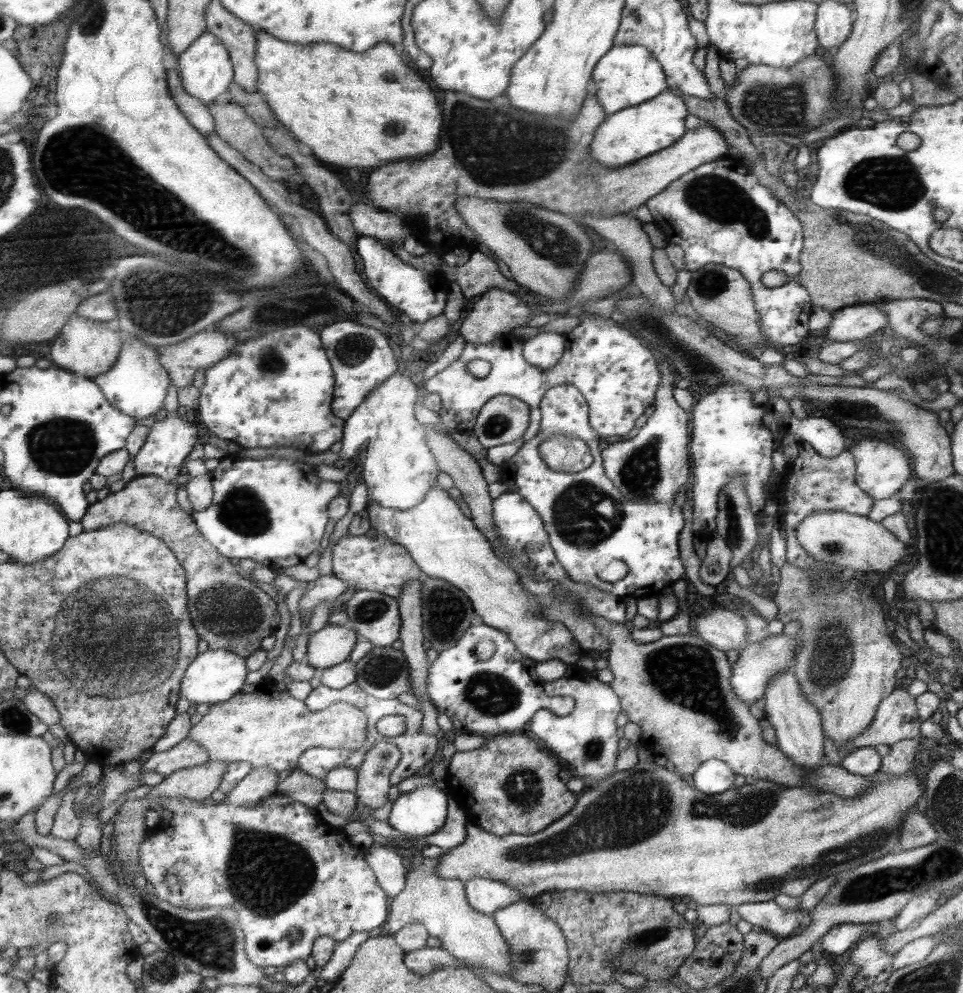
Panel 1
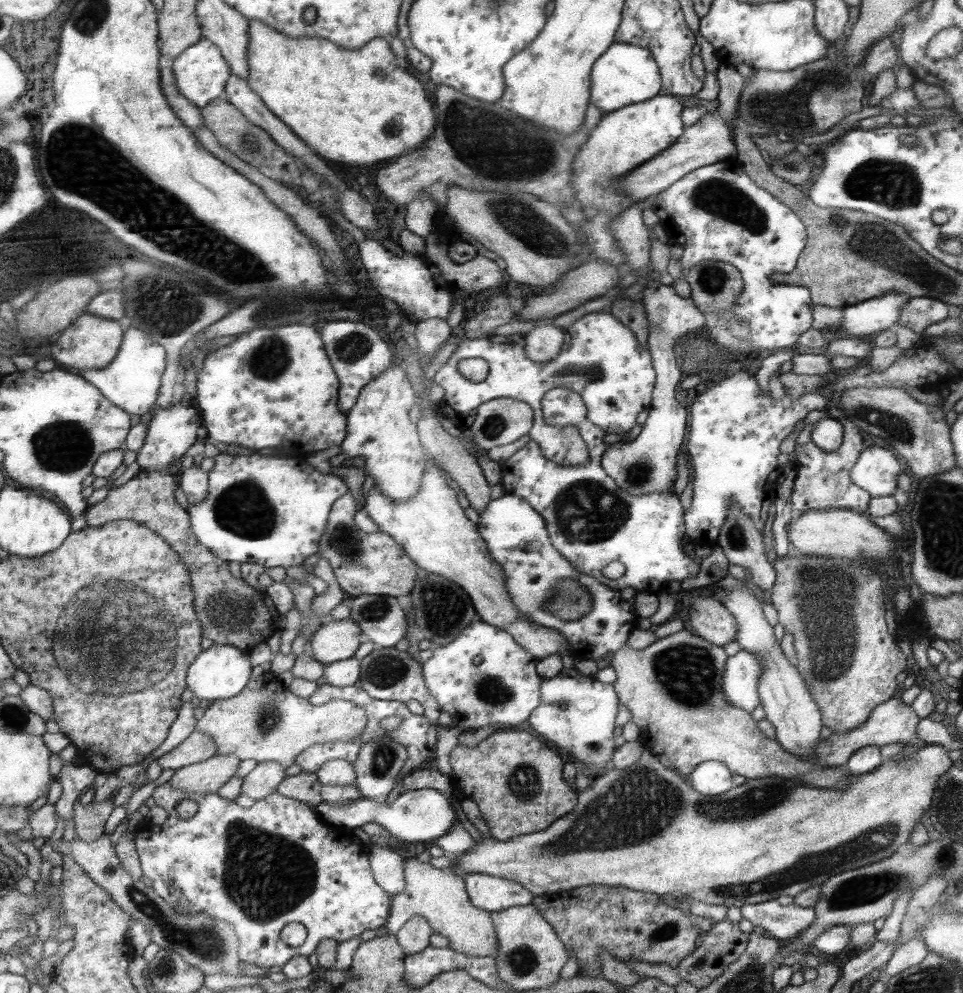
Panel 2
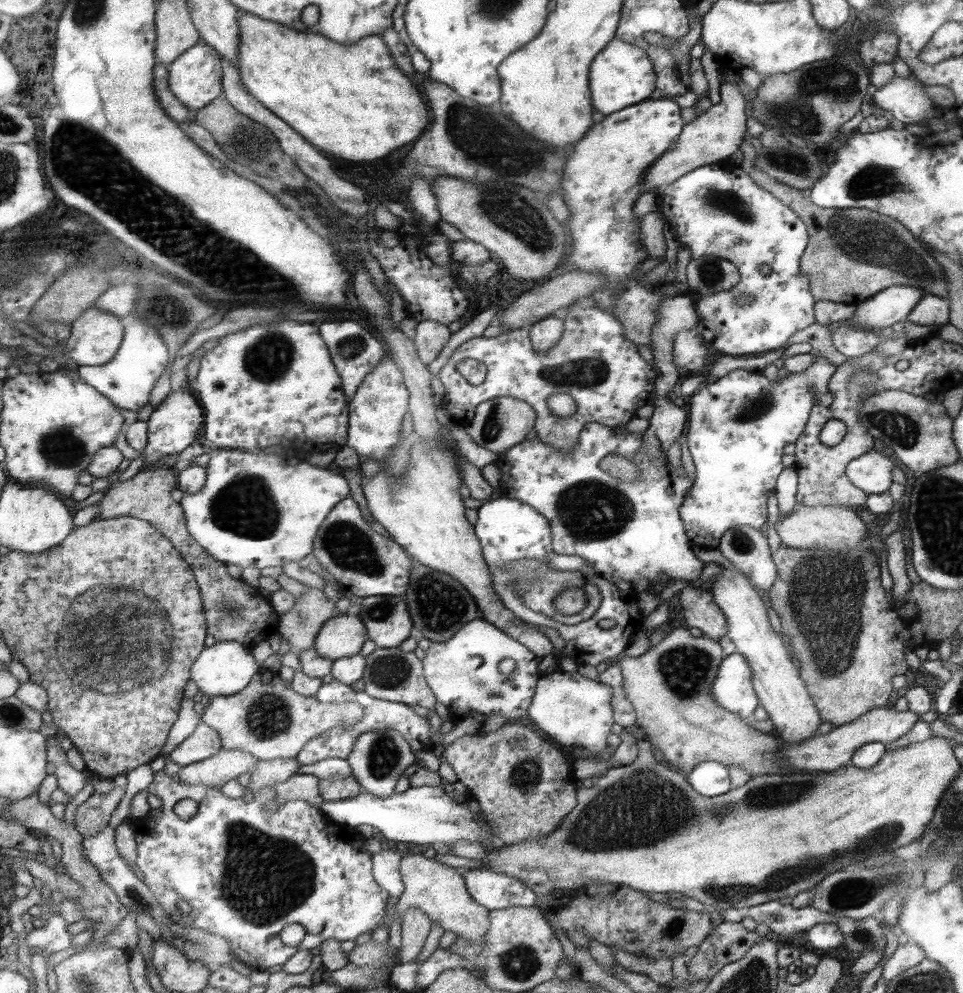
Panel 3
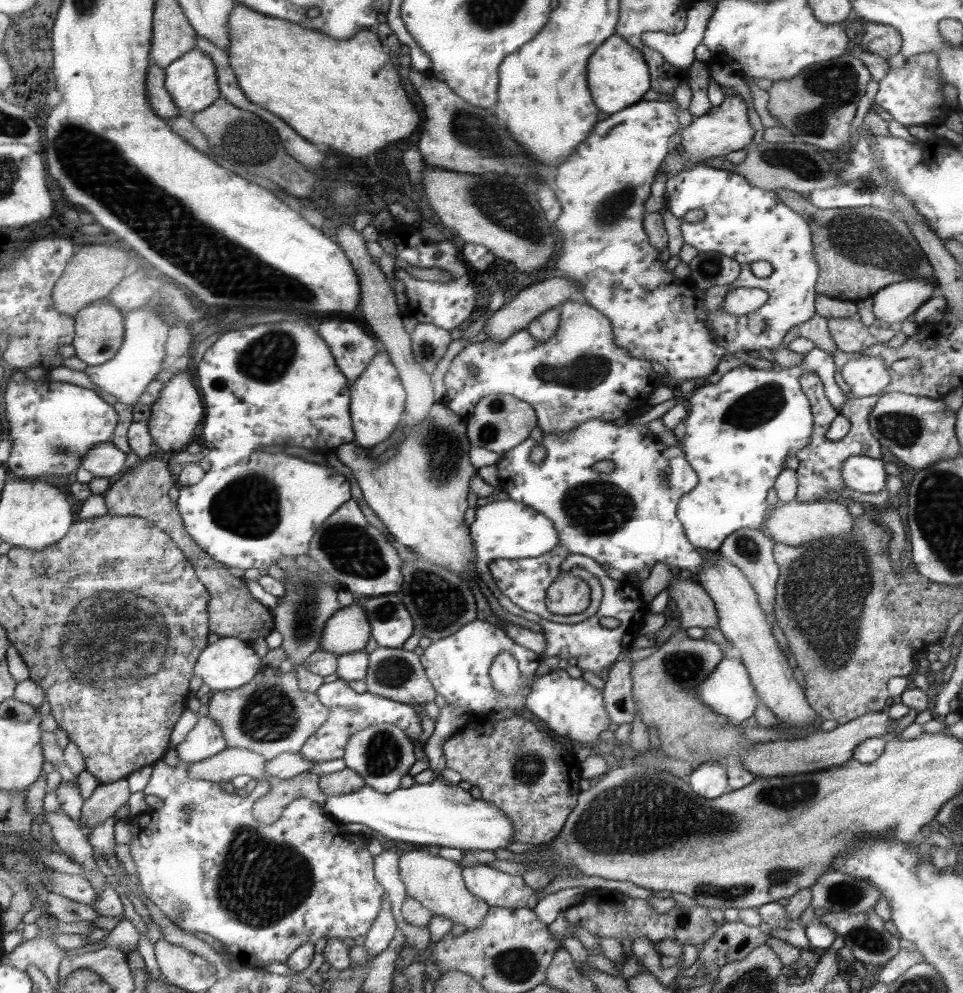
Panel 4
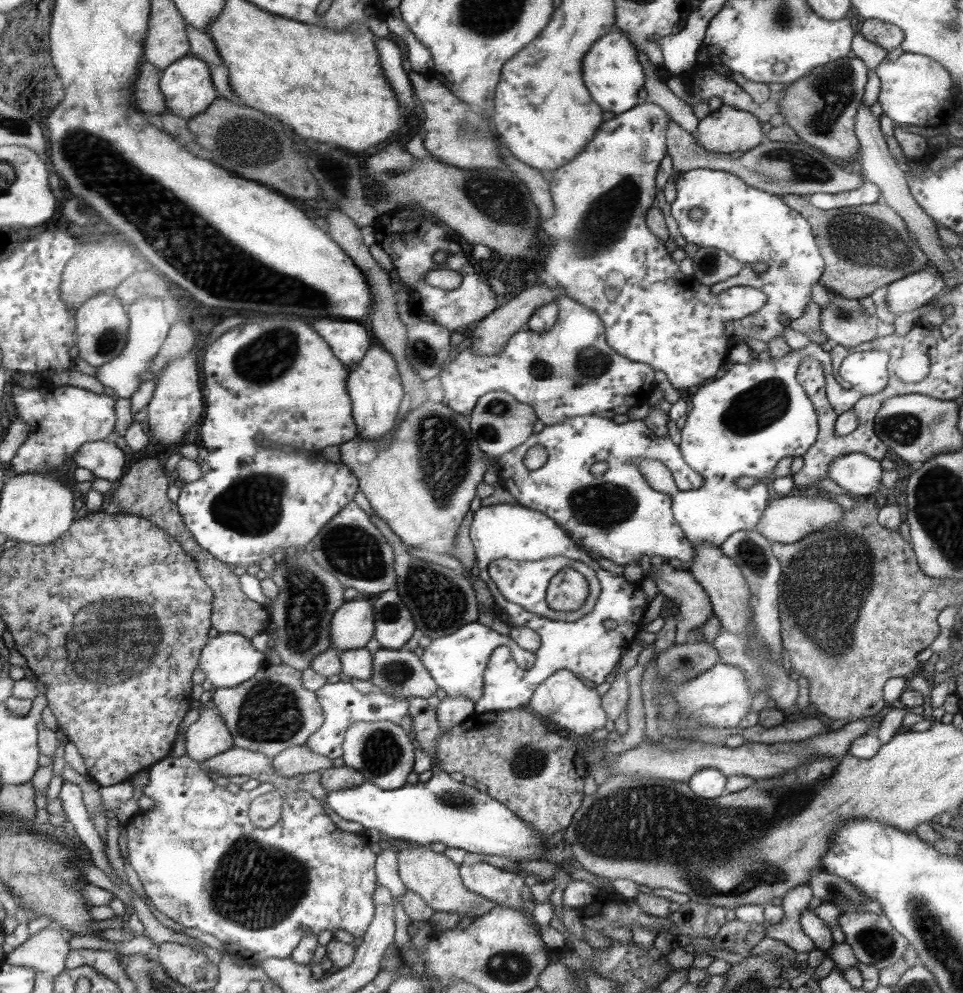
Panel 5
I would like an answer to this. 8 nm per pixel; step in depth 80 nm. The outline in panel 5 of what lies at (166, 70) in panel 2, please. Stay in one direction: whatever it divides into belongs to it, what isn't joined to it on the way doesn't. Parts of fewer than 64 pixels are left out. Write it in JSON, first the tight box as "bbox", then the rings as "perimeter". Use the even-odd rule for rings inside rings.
{"bbox":[132,61,169,118],"perimeter":[[[144,61],[132,94],[136,105],[153,118],[169,113],[167,97],[161,88],[164,71],[149,61]]]}

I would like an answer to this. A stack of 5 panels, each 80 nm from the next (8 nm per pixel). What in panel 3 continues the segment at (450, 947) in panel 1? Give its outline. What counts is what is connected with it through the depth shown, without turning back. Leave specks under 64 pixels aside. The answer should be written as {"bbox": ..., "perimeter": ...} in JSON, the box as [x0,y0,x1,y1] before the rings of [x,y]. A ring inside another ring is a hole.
{"bbox":[387,855,489,950],"perimeter":[[[423,855],[407,856],[400,859],[399,874],[404,885],[404,890],[396,903],[392,903],[392,911],[396,909],[399,919],[389,920],[389,938],[387,944],[398,950],[400,947],[400,921],[403,913],[409,909],[419,909],[429,917],[431,924],[439,926],[444,932],[455,934],[455,940],[461,939],[475,943],[477,939],[485,937],[489,928],[489,911],[483,906],[473,902],[472,896],[467,892],[464,885],[463,873],[453,867],[437,863],[433,858]]]}

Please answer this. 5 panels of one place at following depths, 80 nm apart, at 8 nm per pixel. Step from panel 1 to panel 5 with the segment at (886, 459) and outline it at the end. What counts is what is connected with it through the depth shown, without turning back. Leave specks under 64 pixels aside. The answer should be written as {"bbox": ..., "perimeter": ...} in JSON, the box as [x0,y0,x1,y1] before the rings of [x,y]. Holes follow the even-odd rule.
{"bbox":[826,453,881,499],"perimeter":[[[852,453],[835,459],[828,467],[826,478],[848,492],[860,496],[860,499],[871,498],[873,492],[879,490],[881,467],[879,460],[871,460],[865,454]]]}

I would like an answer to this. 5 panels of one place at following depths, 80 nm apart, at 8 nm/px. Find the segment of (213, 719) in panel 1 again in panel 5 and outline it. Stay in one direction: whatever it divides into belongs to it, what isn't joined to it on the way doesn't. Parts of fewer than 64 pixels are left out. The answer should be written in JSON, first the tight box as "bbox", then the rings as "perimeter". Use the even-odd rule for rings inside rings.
{"bbox":[212,662,324,759],"perimeter":[[[267,662],[244,684],[218,688],[212,702],[233,735],[233,747],[261,751],[269,759],[289,746],[301,746],[324,722],[324,713],[315,694],[301,688],[299,670]]]}

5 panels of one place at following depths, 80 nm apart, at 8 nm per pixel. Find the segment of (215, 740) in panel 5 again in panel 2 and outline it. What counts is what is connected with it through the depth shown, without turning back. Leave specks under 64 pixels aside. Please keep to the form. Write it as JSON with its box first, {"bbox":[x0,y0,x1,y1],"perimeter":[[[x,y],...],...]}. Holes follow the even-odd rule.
{"bbox":[157,730,217,771],"perimeter":[[[195,730],[181,746],[164,754],[161,758],[158,758],[157,762],[165,770],[171,768],[176,771],[185,768],[185,766],[205,762],[217,754],[217,745],[212,736],[200,730]]]}

